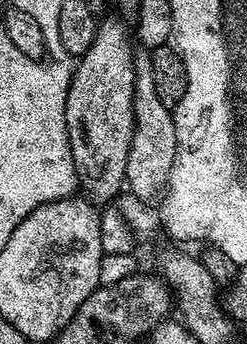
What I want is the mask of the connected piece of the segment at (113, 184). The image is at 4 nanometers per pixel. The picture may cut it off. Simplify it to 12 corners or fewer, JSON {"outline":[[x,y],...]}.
{"outline":[[101,19],[75,61],[66,134],[77,173],[125,183],[136,56]]}

